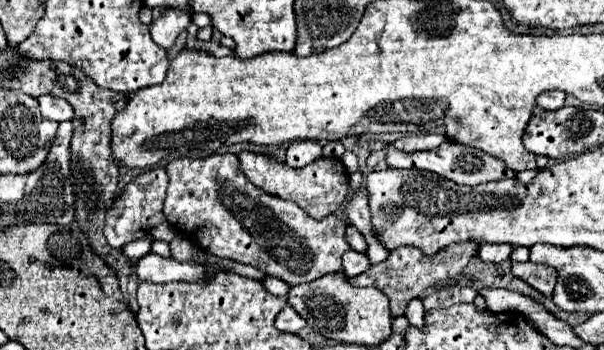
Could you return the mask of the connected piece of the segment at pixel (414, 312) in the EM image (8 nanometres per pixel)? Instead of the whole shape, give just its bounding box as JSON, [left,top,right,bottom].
[404,301,424,329]

